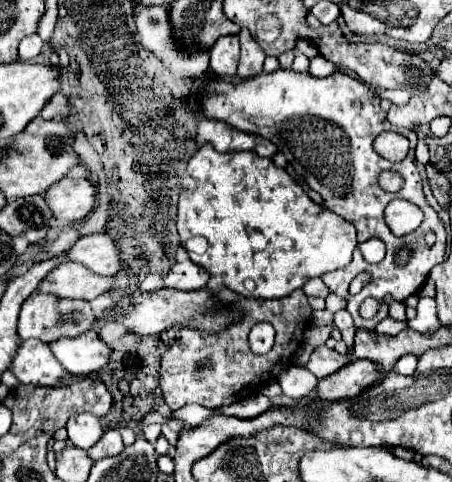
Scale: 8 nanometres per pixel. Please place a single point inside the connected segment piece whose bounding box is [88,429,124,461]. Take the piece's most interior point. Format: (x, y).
(111, 443)

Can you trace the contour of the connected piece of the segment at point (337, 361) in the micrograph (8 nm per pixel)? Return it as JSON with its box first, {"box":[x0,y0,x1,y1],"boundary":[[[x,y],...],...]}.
{"box":[306,345,350,379],"boundary":[[[318,345],[312,355],[310,355],[310,361],[306,365],[308,371],[312,371],[318,379],[326,377],[326,375],[332,375],[334,371],[338,371],[338,367],[346,365],[350,361],[350,355],[344,357],[332,349],[328,349],[326,345]]]}

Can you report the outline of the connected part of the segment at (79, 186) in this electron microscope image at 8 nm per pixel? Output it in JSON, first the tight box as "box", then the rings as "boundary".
{"box":[44,177,94,221],"boundary":[[[64,177],[44,193],[44,201],[54,219],[78,221],[84,219],[94,205],[94,187],[84,177]]]}

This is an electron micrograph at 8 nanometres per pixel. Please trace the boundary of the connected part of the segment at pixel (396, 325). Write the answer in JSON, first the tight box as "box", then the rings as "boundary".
{"box":[376,317,408,335],"boundary":[[[386,317],[384,321],[378,323],[376,331],[378,331],[378,333],[386,333],[386,335],[396,335],[396,333],[404,331],[406,327],[408,327],[406,321],[396,321],[396,319],[392,319],[392,317]]]}

